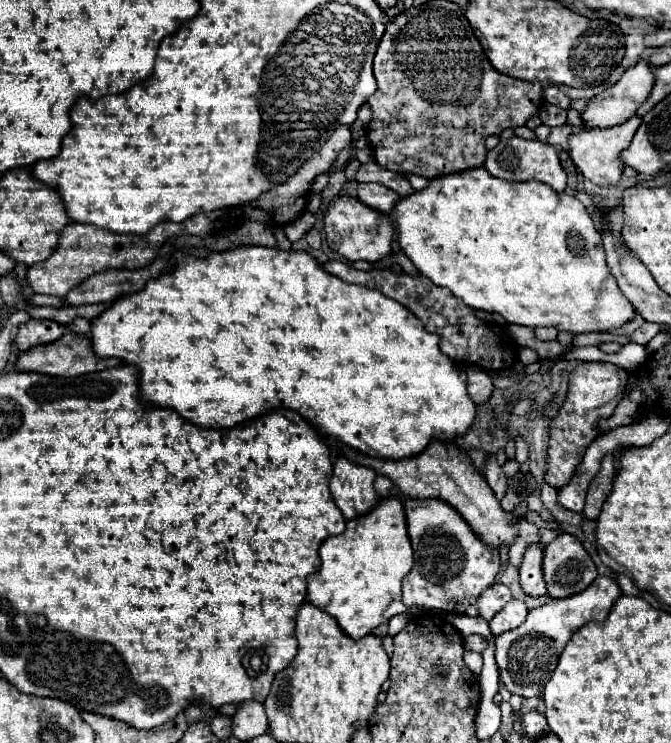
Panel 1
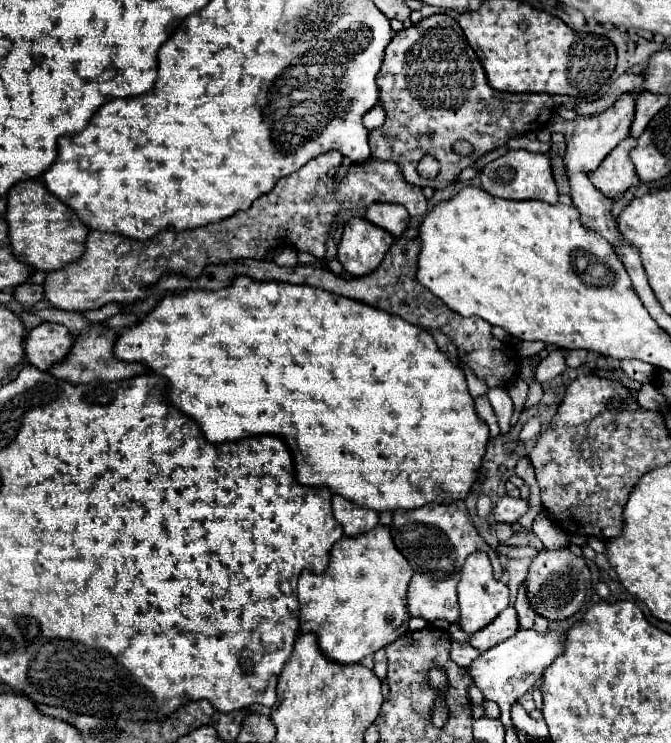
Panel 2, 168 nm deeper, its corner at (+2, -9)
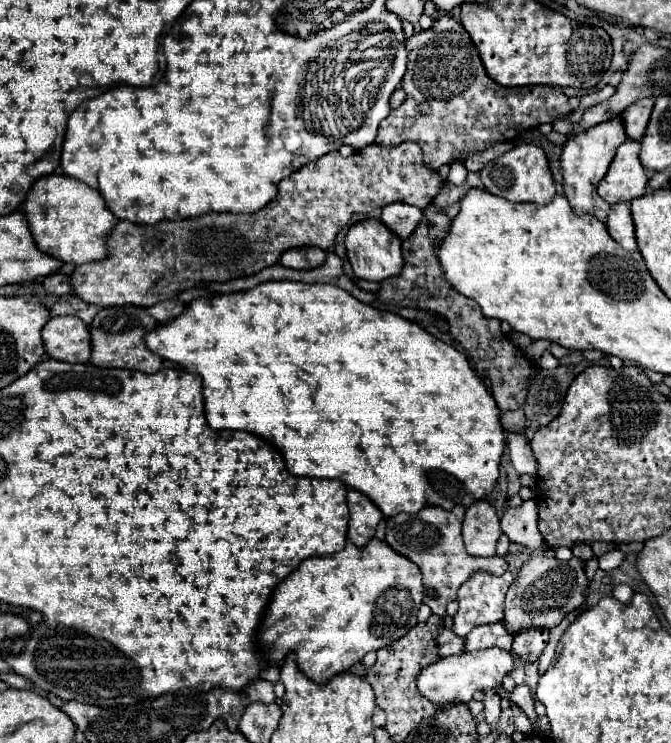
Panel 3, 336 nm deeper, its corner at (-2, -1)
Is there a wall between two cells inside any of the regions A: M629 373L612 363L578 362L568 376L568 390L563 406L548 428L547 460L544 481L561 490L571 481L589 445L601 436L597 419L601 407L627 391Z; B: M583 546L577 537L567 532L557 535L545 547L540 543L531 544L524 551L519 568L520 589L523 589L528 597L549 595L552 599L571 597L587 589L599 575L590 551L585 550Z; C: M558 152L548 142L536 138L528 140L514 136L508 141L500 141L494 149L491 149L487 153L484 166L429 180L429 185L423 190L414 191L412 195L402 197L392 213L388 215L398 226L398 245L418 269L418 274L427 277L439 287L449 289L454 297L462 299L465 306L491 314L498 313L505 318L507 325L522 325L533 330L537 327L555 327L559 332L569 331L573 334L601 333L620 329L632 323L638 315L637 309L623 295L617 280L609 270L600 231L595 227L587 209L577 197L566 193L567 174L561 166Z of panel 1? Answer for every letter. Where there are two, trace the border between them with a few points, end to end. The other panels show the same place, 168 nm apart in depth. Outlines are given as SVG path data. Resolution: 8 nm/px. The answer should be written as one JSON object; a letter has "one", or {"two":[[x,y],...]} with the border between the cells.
{"A":"one","B":{"two":[[544,547],[542,551],[541,573],[547,594]]},"C":{"two":[[483,167],[501,179],[510,181],[536,180],[547,184],[558,192],[565,190]]}}

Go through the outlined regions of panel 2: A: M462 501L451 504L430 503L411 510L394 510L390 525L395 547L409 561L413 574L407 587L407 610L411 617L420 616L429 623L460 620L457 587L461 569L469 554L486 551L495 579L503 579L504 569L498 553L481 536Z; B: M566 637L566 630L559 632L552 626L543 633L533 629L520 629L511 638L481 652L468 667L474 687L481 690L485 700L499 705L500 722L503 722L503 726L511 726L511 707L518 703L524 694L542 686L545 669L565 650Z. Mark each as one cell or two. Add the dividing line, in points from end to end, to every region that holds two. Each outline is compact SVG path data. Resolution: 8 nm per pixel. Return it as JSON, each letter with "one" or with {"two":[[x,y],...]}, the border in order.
{"A":"one","B":"one"}

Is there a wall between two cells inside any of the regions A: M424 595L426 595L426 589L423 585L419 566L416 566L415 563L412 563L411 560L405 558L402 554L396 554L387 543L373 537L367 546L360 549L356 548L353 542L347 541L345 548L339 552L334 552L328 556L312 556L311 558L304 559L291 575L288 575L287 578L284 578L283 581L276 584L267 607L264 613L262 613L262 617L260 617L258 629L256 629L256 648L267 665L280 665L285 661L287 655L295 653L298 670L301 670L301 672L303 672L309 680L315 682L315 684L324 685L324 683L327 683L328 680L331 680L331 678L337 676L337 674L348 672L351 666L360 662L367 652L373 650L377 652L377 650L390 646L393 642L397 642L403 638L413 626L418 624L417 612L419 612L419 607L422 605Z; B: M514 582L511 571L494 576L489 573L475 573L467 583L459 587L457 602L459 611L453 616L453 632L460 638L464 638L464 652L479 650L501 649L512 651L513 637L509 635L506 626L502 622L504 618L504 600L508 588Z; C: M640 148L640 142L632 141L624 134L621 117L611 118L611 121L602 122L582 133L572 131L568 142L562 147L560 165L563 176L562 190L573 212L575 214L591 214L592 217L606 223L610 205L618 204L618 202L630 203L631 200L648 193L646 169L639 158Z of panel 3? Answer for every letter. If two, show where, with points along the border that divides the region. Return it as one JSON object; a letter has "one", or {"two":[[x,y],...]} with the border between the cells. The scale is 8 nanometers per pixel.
{"A":"one","B":{"two":[[501,622],[482,623],[464,638]]},"C":{"two":[[628,139],[616,149],[606,174],[597,184],[596,192],[610,204]]}}

